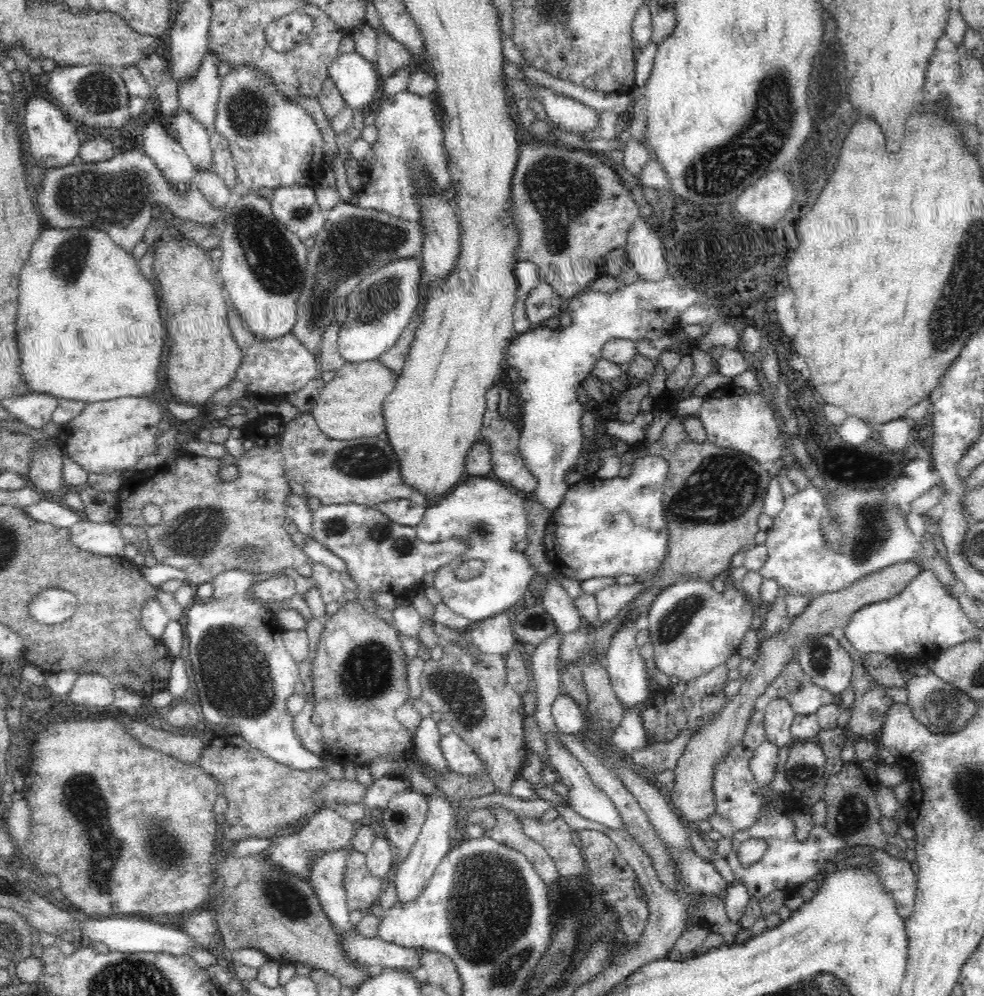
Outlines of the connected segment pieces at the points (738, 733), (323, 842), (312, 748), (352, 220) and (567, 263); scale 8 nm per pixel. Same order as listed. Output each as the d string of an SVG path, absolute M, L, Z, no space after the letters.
M896 564L884 565L882 568L868 572L858 580L852 581L850 585L844 585L842 589L834 592L822 592L814 597L808 608L803 613L797 614L790 623L787 623L781 631L774 636L761 639L759 650L753 657L754 663L750 667L750 672L741 685L738 693L731 697L725 704L719 716L709 724L690 744L686 746L684 754L680 756L674 772L676 772L676 786L672 790L672 802L674 806L682 812L680 819L684 822L698 822L706 820L715 813L715 795L712 789L712 774L715 762L718 758L726 756L734 744L740 742L747 728L748 716L754 709L756 700L766 692L768 684L774 682L776 676L784 670L784 666L799 656L804 642L831 634L836 626L845 628L851 615L858 612L868 604L875 601L888 600L900 594L910 581L920 572L916 564Z
M320 809L310 816L300 830L274 839L265 852L269 852L269 856L271 856L273 864L277 864L277 868L296 873L297 876L304 877L309 882L310 871L313 870L313 859L317 855L331 851L350 850L349 846L355 835L356 827L354 822L340 817L335 810Z
M310 695L305 698L301 713L294 717L294 731L306 750L311 754L323 756L326 754L325 743L321 731L311 722L313 711L314 697Z
M340 201L326 213L325 223L315 237L315 244L309 250L303 290L297 303L297 322L293 333L296 338L316 358L320 357L320 344L324 330L335 320L335 310L339 300L346 300L348 294L354 291L364 277L374 273L378 268L390 262L412 258L422 250L422 230L418 222L402 220L386 212L360 208L358 205Z
M526 144L519 148L519 157L517 160L517 167L513 174L512 188L512 211L514 212L514 219L521 230L521 243L518 244L517 260L518 262L532 262L540 272L540 282L549 283L554 288L558 297L562 297L566 302L572 299L573 296L582 293L589 289L593 281L599 279L605 272L604 261L605 257L612 252L612 250L627 246L627 239L632 223L638 215L638 203L632 198L632 194L624 188L622 180L616 176L616 170L612 170L612 166L604 166L600 158L588 156L582 150L566 150L562 146L554 146L554 144Z

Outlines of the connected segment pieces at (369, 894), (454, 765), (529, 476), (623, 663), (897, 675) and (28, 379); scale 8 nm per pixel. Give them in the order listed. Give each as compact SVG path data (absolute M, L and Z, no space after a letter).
M350 850L341 886L347 910L369 911L384 889L383 879L374 878L367 869L367 861L360 852Z
M454 732L442 736L443 756L448 768L464 776L474 776L485 771L486 762L472 752L472 748L464 743Z
M494 384L486 393L487 407L483 416L483 425L477 434L477 442L484 442L490 450L492 474L505 485L510 484L516 490L524 492L528 497L533 497L537 489L537 480L532 472L525 467L521 453L519 452L520 429L516 430L516 424L510 420L500 420L498 414L498 400L500 400L500 388Z
M634 619L622 626L613 636L612 644L609 646L606 658L606 670L608 671L616 697L622 703L622 709L629 709L638 703L644 703L649 698L648 679L646 678L645 660L641 657L638 645L636 645L636 634L646 627L643 620Z
M884 654L862 656L868 676L878 685L888 688L905 688L904 672L894 657Z
M72 227L67 228L66 230L62 230L61 228L46 228L40 234L40 237L34 242L34 247L31 249L30 258L26 260L26 264L24 264L24 268L22 268L22 274L20 274L20 296L18 296L18 320L16 320L15 324L18 324L18 328L16 328L16 340L18 340L18 352L19 352L19 367L20 367L20 377L24 383L26 383L26 387L28 387L29 392L32 393L40 393L52 395L54 398L58 399L68 399L71 401L79 401L82 403L93 403L107 400L114 400L122 397L152 397L152 392L156 390L156 386L158 386L158 380L156 380L156 374L158 374L158 368L160 366L160 356L162 356L162 348L164 348L164 340L166 338L165 335L165 324L162 321L161 313L158 309L158 296L157 292L154 291L154 286L152 286L151 282L146 280L144 276L141 274L139 270L138 261L133 258L133 254L123 251L122 248L117 246L111 239L110 236L107 235L106 232L94 230L94 228L84 228L84 227Z

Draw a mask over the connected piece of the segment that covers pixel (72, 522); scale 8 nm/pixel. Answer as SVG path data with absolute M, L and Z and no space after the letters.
M42 499L24 509L29 513L30 518L34 518L34 521L52 524L57 528L70 529L84 520L83 515L78 511L64 508L63 502L56 503Z

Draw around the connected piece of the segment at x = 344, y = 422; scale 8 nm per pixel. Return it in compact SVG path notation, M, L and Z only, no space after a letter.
M378 359L345 364L336 372L335 378L325 384L318 400L311 406L310 413L319 430L334 440L384 437L386 419L383 418L382 404L394 390L398 376Z

